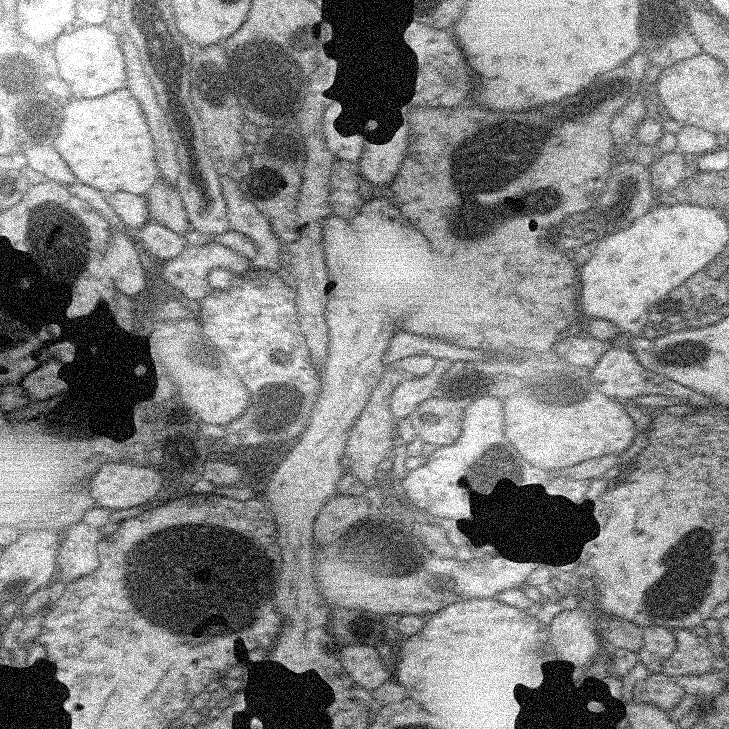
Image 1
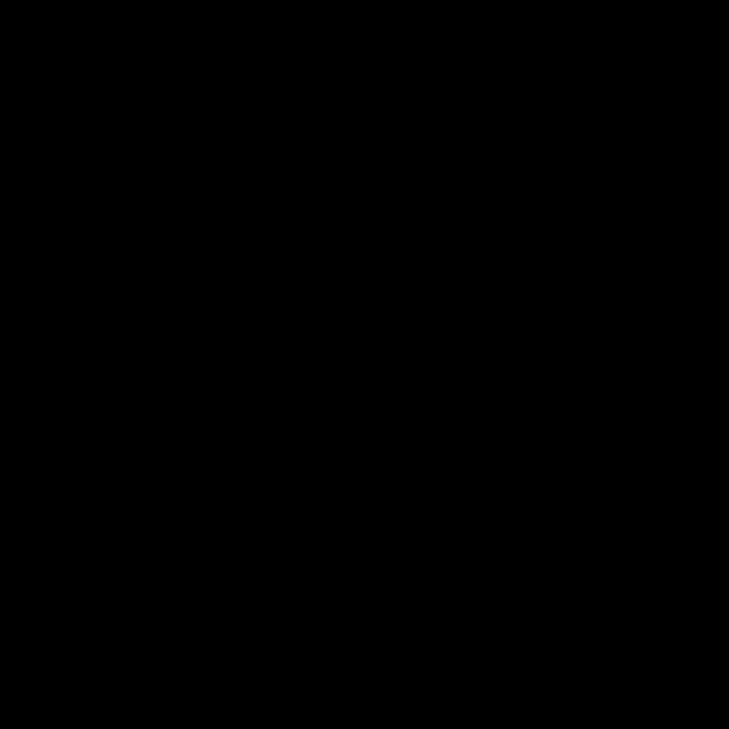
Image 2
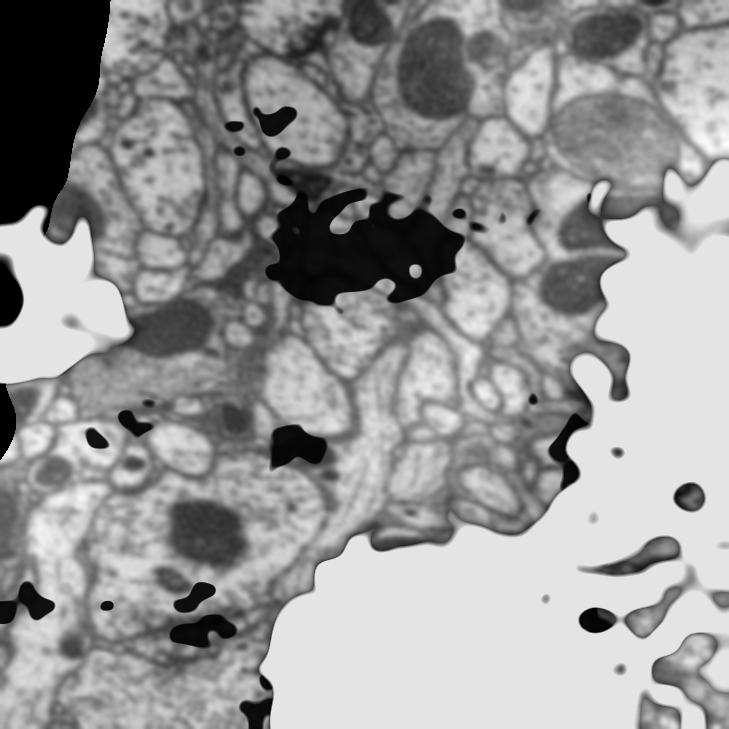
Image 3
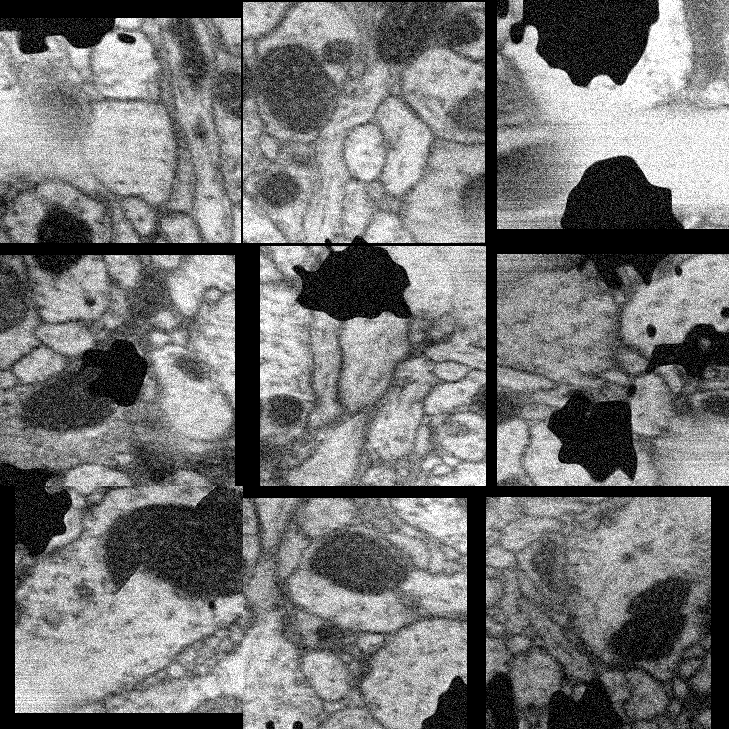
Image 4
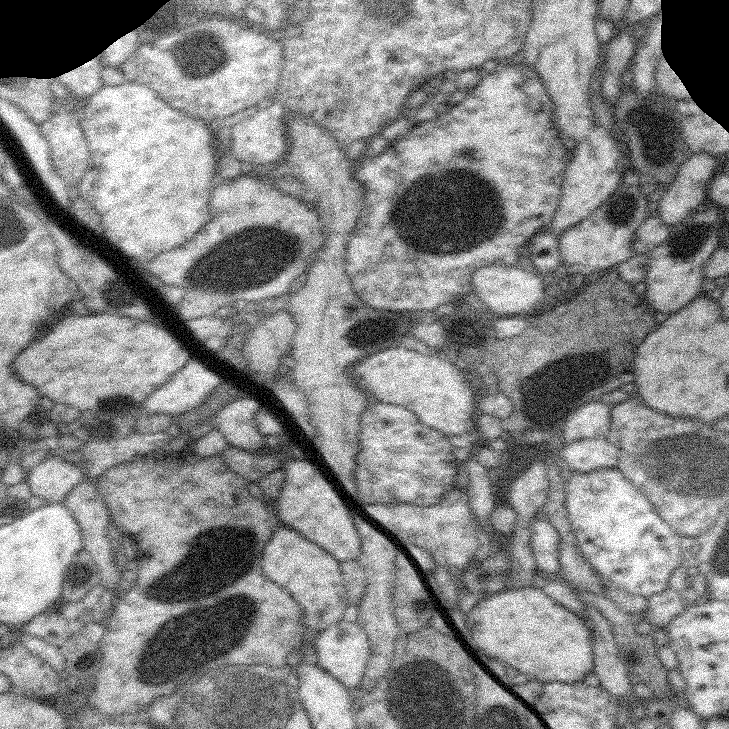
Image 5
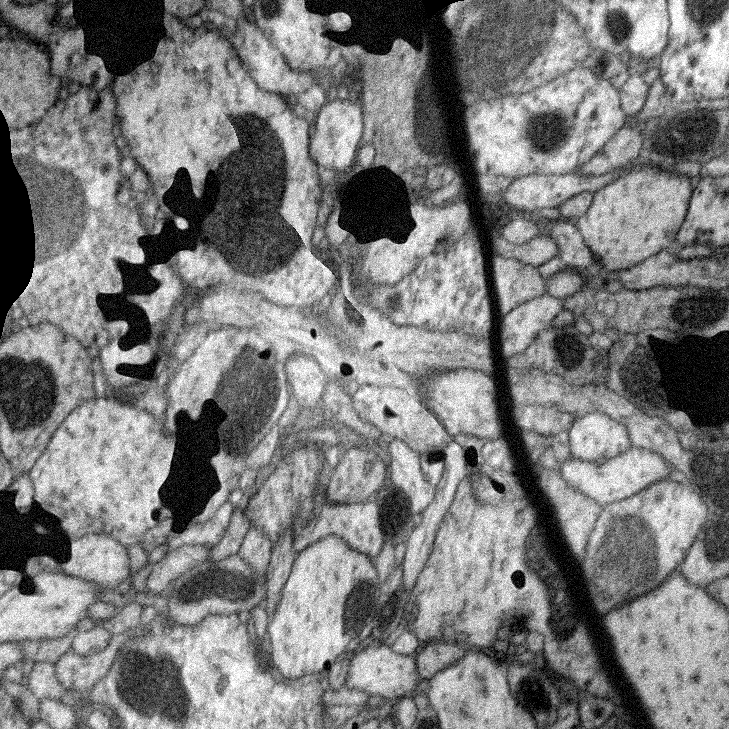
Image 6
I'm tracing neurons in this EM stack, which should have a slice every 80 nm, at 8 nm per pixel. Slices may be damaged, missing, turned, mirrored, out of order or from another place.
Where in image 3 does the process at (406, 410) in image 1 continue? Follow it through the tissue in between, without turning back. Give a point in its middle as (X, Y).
(510, 381)

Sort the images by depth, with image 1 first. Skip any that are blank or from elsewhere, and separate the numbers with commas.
1, 4, 6, 5, 3

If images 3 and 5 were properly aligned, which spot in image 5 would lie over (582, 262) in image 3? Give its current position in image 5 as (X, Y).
(220, 581)

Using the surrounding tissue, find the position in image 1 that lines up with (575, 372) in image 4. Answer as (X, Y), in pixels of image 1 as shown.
(545, 340)

